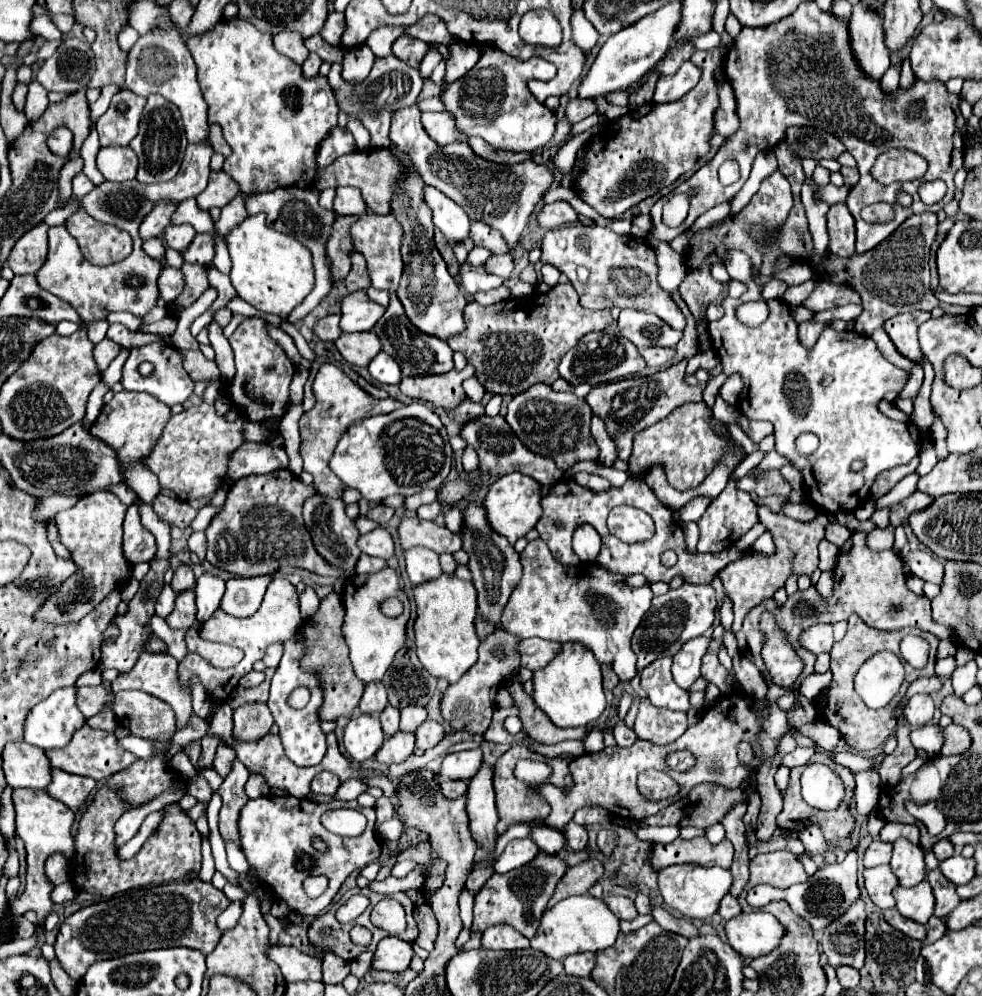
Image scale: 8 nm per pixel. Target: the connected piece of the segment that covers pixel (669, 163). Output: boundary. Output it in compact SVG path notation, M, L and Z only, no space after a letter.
M719 48L711 52L695 50L691 62L701 68L701 80L691 92L675 102L643 104L619 120L607 122L601 132L581 148L579 154L585 154L585 172L573 190L603 218L619 218L631 206L657 194L663 184L669 186L681 174L693 170L695 160L705 158L711 150L709 140L715 130L715 110L719 106L713 70L721 64L721 52Z

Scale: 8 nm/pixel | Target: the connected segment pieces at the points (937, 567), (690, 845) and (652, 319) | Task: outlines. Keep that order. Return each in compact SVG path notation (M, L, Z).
M909 552L905 556L905 566L909 568L909 572L925 582L933 582L933 584L941 584L943 580L943 564L941 560L933 558L929 552Z
M675 838L669 844L655 842L651 846L649 866L653 870L661 870L673 864L699 864L699 866L721 866L731 868L733 862L733 844L725 838L719 846L709 844L705 838L681 840Z
M631 308L621 310L617 322L621 336L631 340L637 348L649 348L649 346L673 348L683 338L683 332L673 330L669 324L659 320L659 316L637 312Z

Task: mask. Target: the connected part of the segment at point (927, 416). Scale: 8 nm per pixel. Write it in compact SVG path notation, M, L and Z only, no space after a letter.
M925 356L922 367L924 371L923 386L921 386L919 394L915 396L915 408L913 408L913 414L911 414L911 422L913 422L917 428L927 430L927 428L931 426L931 422L933 422L930 394L935 372L931 363Z

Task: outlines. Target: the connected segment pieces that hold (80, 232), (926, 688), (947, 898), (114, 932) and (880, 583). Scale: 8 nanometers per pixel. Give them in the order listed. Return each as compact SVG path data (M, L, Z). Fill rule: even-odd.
M81 204L79 212L65 220L65 226L79 242L83 256L97 266L119 262L131 254L131 236L111 224L87 216Z
M933 676L933 678L919 678L919 680L915 680L909 686L909 690L905 694L905 700L911 698L913 694L919 694L919 692L939 692L941 688L943 688L943 680L937 678L937 676Z
M939 868L931 870L927 874L927 880L933 886L933 894L935 894L935 916L937 918L945 918L951 910L955 910L955 906L961 902L961 898L955 892L955 884L951 884L941 872Z
M199 878L189 884L171 882L155 888L143 886L71 914L59 928L55 954L61 968L69 972L73 980L83 978L93 962L143 950L187 946L209 954L221 938L217 916L227 906L227 896L213 884L203 884Z
M853 532L851 538L841 546L839 550L839 558L833 570L835 576L833 596L829 599L823 599L818 594L815 586L811 586L805 591L797 590L795 596L789 596L787 602L783 606L777 606L774 598L763 600L763 604L755 606L747 616L745 622L741 626L739 632L735 632L737 644L739 644L739 652L749 658L755 666L762 673L765 674L766 679L771 679L765 668L763 659L761 657L761 649L763 644L759 644L759 628L757 628L757 618L759 612L770 611L775 614L777 626L785 628L789 632L789 640L793 644L793 649L799 654L804 663L804 668L797 679L797 687L801 682L814 672L814 664L816 662L816 655L806 651L799 643L799 637L803 630L809 628L811 624L819 622L831 622L831 624L839 621L847 621L851 614L857 614L865 620L865 624L877 630L899 630L899 628L907 628L907 626L915 626L921 630L929 630L933 632L937 638L941 640L951 640L951 632L947 628L943 628L941 624L935 624L931 618L931 602L925 596L917 596L913 594L907 584L903 580L895 578L905 578L903 572L903 560L899 558L899 554L895 554L893 550L883 550L883 552L873 552L867 544L865 544L867 532ZM805 600L811 603L811 606L817 611L817 615L810 617L795 617L791 608L793 604ZM897 606L897 608L895 608Z

